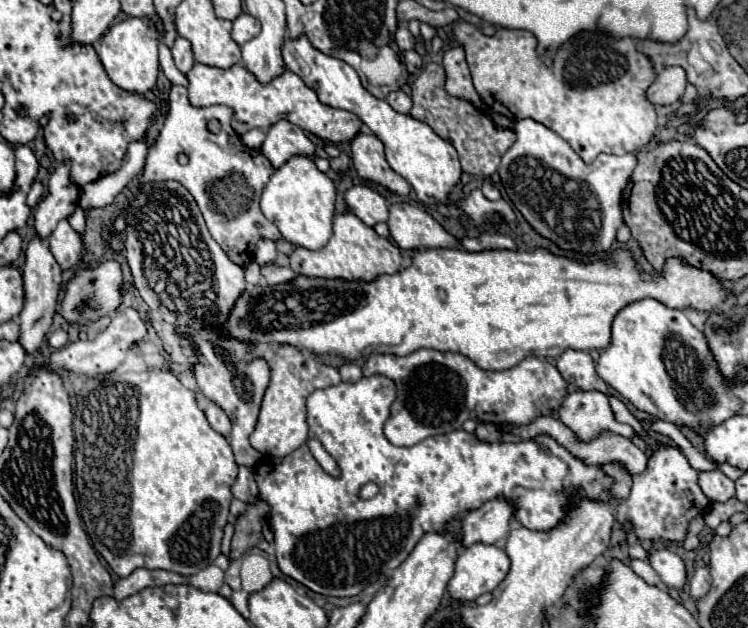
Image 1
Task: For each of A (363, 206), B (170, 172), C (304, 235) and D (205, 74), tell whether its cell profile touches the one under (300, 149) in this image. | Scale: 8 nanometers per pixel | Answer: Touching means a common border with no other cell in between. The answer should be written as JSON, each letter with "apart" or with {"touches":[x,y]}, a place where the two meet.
{"A":"apart","B":{"touches":[267,158]},"C":{"touches":[292,157]},"D":{"touches":[289,121]}}

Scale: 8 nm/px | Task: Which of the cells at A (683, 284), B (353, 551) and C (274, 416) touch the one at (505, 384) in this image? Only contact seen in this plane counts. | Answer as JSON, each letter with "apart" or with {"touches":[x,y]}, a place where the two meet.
{"A":{"touches":[458,353]},"B":{"touches":[390,411]},"C":"apart"}

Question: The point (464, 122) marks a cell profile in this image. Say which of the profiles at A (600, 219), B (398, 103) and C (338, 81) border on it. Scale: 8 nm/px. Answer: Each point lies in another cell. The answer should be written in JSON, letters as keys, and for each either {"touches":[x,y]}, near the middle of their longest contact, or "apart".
{"A":{"touches":[508,149]},"B":{"touches":[411,101]},"C":{"touches":[441,137]}}

